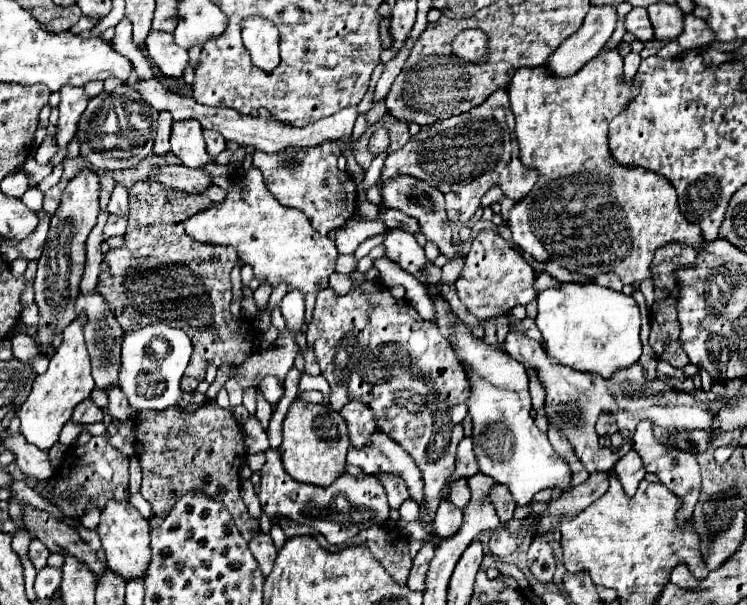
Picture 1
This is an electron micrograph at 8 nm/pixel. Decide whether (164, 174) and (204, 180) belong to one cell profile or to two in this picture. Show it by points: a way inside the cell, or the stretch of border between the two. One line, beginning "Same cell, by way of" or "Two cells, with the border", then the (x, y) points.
Same cell, by way of (165, 177)

